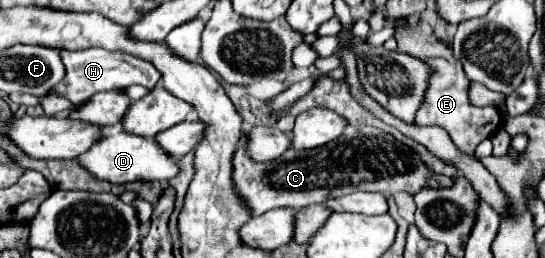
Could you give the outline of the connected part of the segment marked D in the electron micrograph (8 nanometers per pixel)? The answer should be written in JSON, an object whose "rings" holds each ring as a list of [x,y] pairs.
{"rings":[[[115,132],[101,138],[97,144],[93,144],[89,152],[79,156],[79,164],[91,176],[99,180],[109,180],[115,184],[125,184],[125,182],[135,182],[135,180],[141,180],[141,182],[157,180],[163,184],[179,174],[179,162],[173,156],[169,156],[169,152],[165,152],[155,140],[127,134],[127,132]]]}

